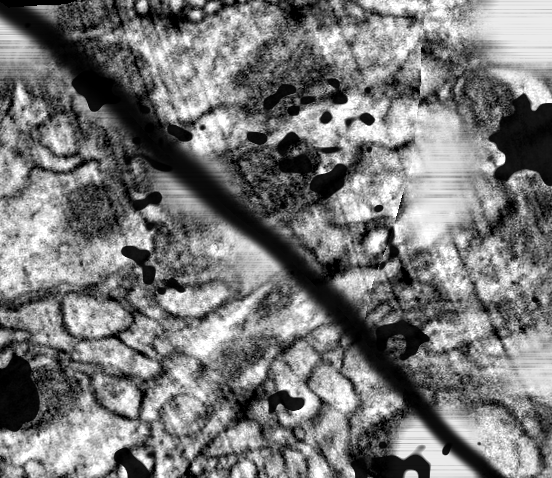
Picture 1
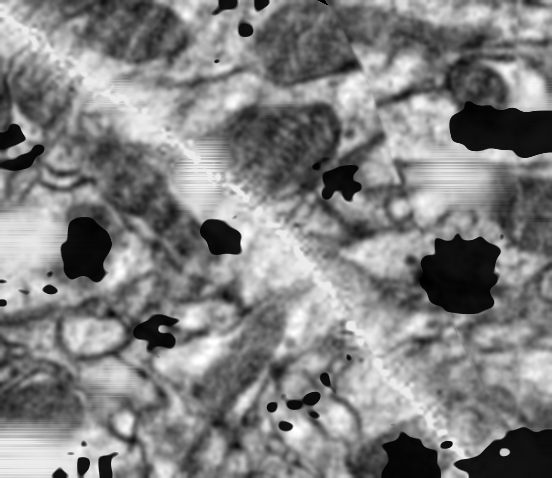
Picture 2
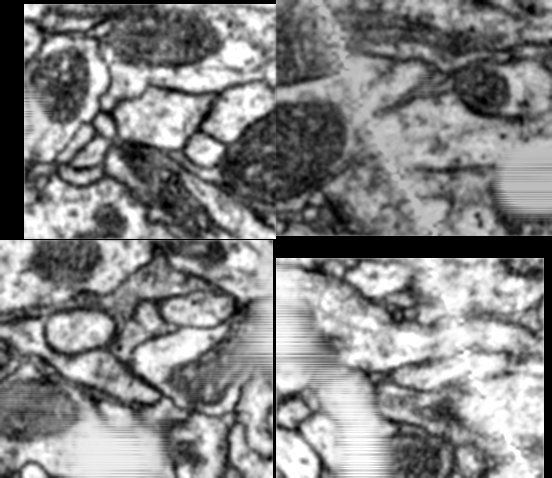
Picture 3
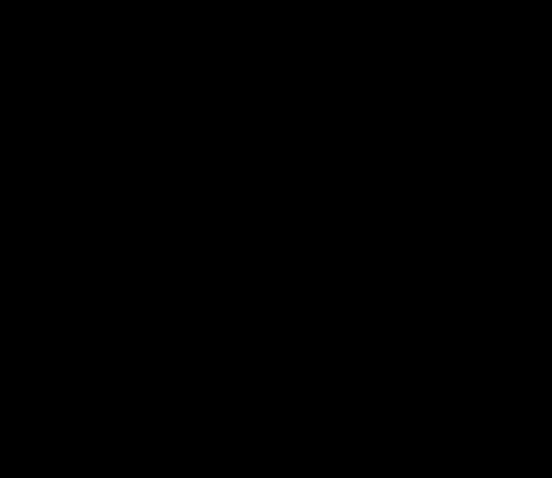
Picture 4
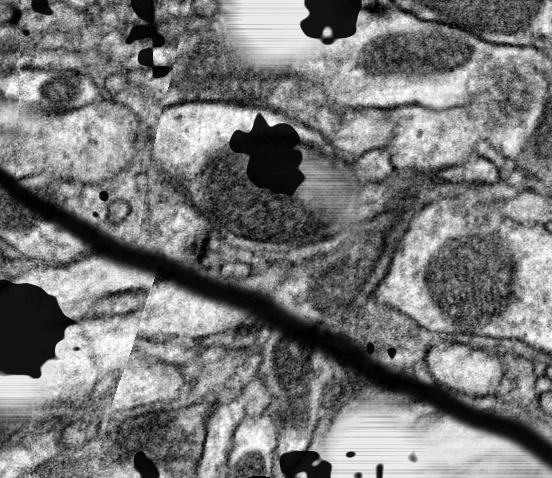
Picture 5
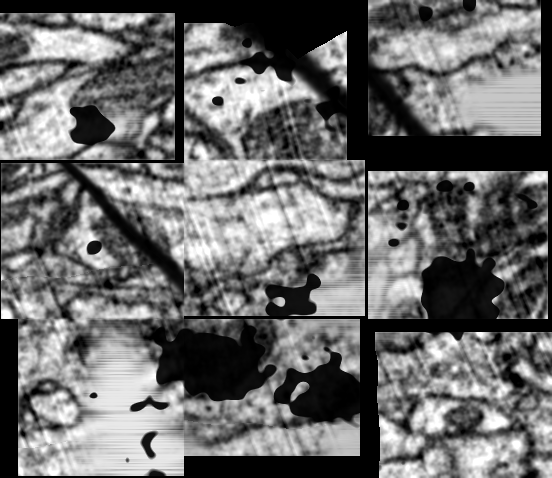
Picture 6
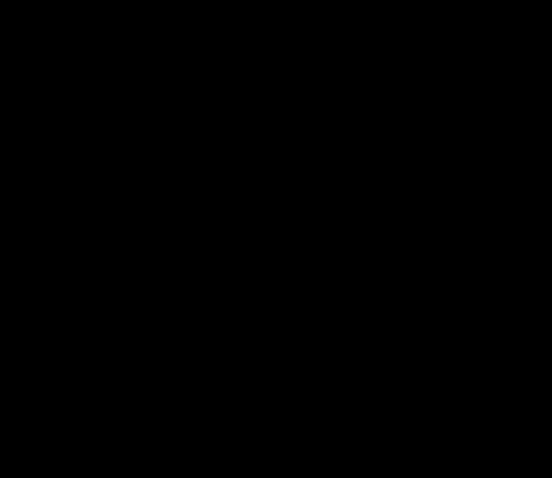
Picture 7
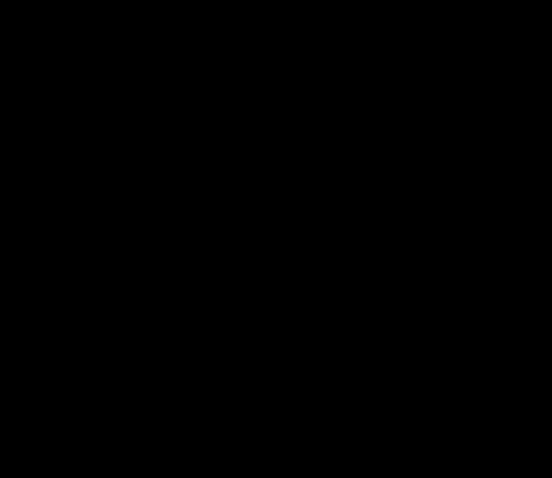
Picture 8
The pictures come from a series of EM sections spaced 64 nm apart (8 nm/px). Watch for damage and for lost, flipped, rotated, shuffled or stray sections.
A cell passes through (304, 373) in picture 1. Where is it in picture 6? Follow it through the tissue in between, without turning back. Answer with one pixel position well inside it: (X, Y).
(403, 259)

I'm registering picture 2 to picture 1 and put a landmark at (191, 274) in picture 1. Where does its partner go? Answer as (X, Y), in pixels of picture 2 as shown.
(193, 286)

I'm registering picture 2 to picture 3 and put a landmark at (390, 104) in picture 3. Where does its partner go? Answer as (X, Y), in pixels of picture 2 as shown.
(387, 99)

